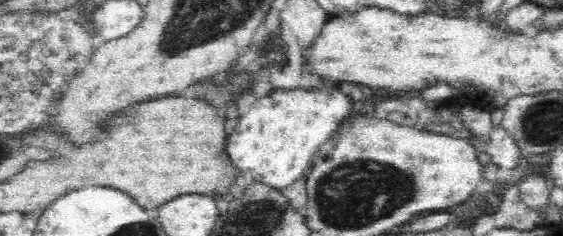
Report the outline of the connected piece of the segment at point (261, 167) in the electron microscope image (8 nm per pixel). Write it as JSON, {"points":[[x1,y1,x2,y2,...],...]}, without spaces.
{"points":[[338,86,321,88,293,88,275,90,259,97,252,108,240,117,237,127,229,133,227,153,241,171,249,171,255,180,264,181,276,189,285,190,300,179,312,165,318,149,326,144,340,128,342,122,352,116,352,97]]}

